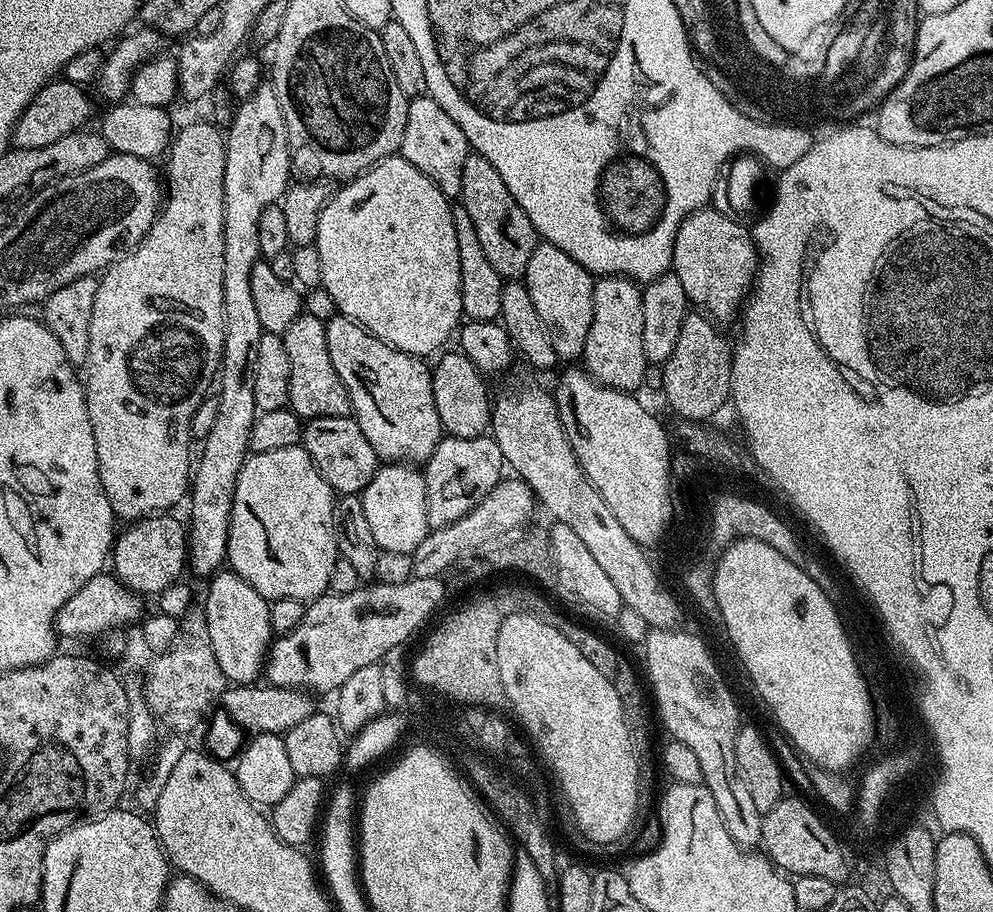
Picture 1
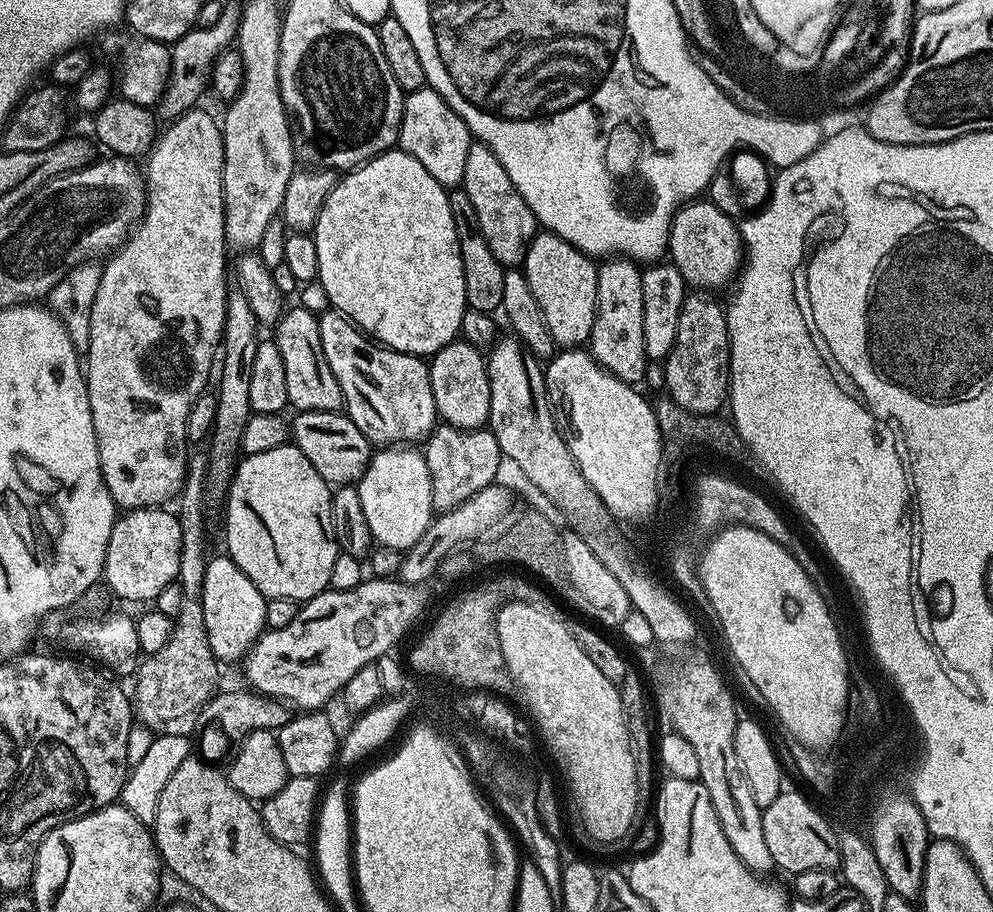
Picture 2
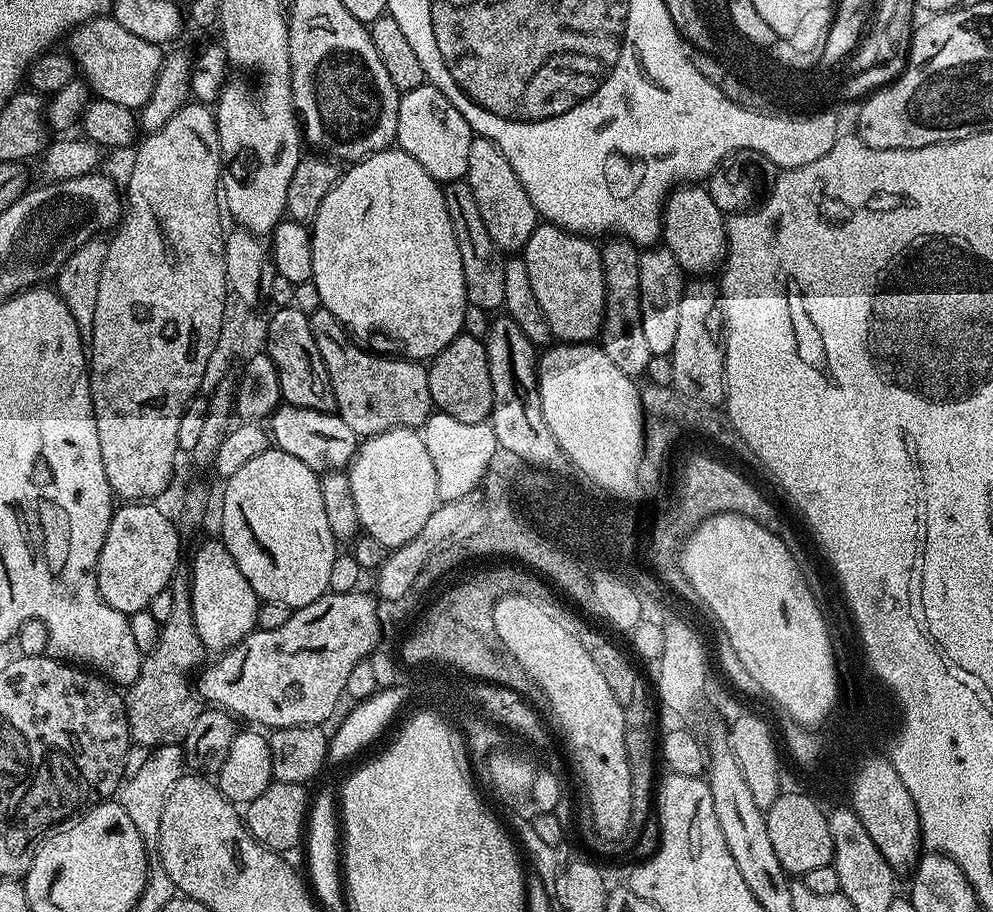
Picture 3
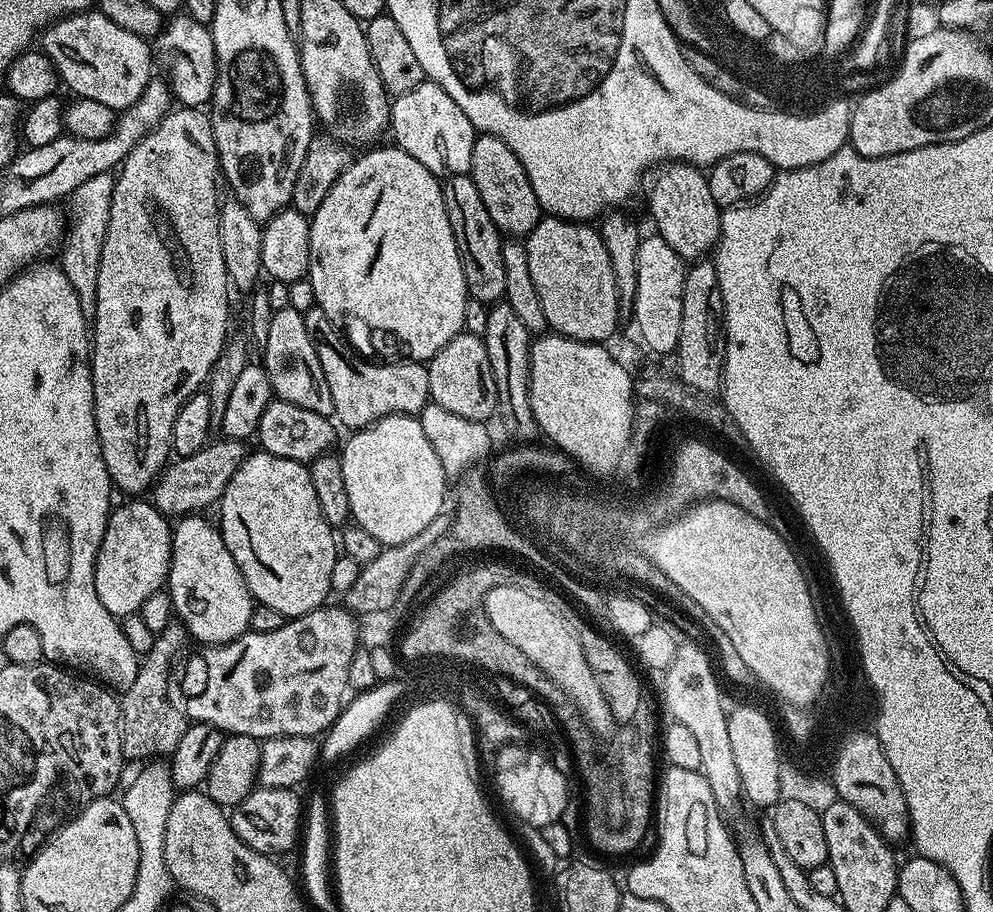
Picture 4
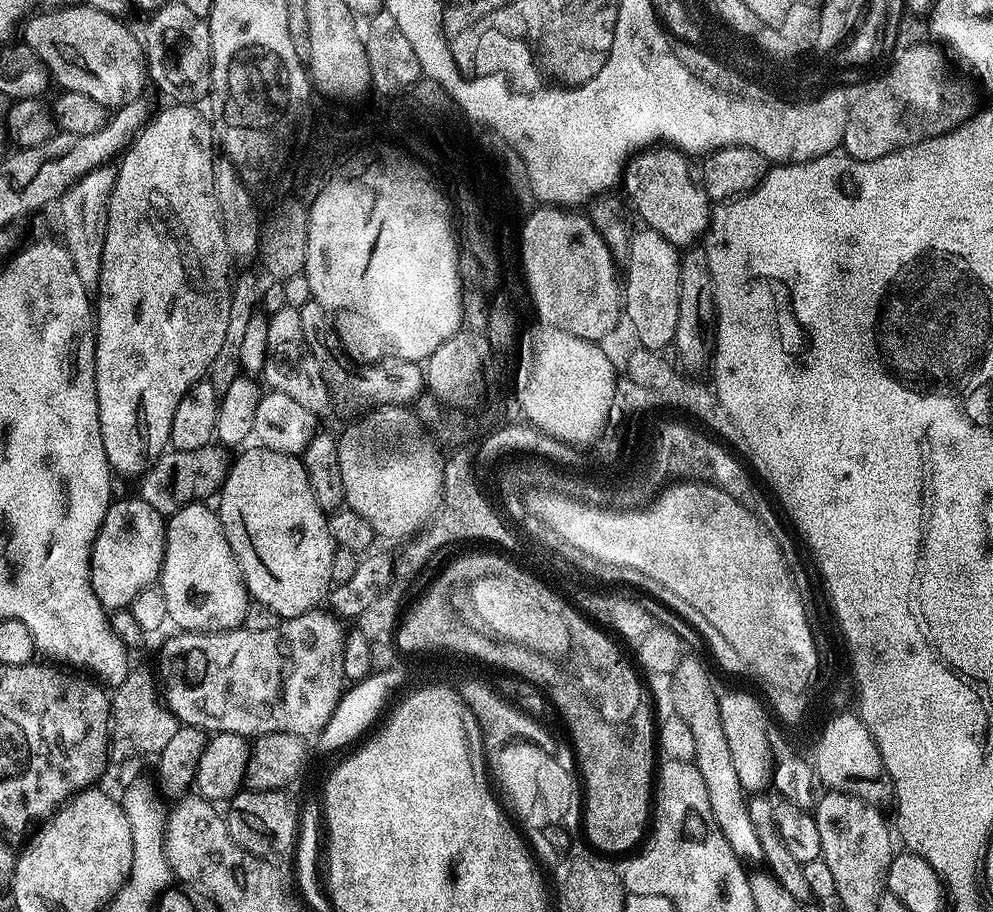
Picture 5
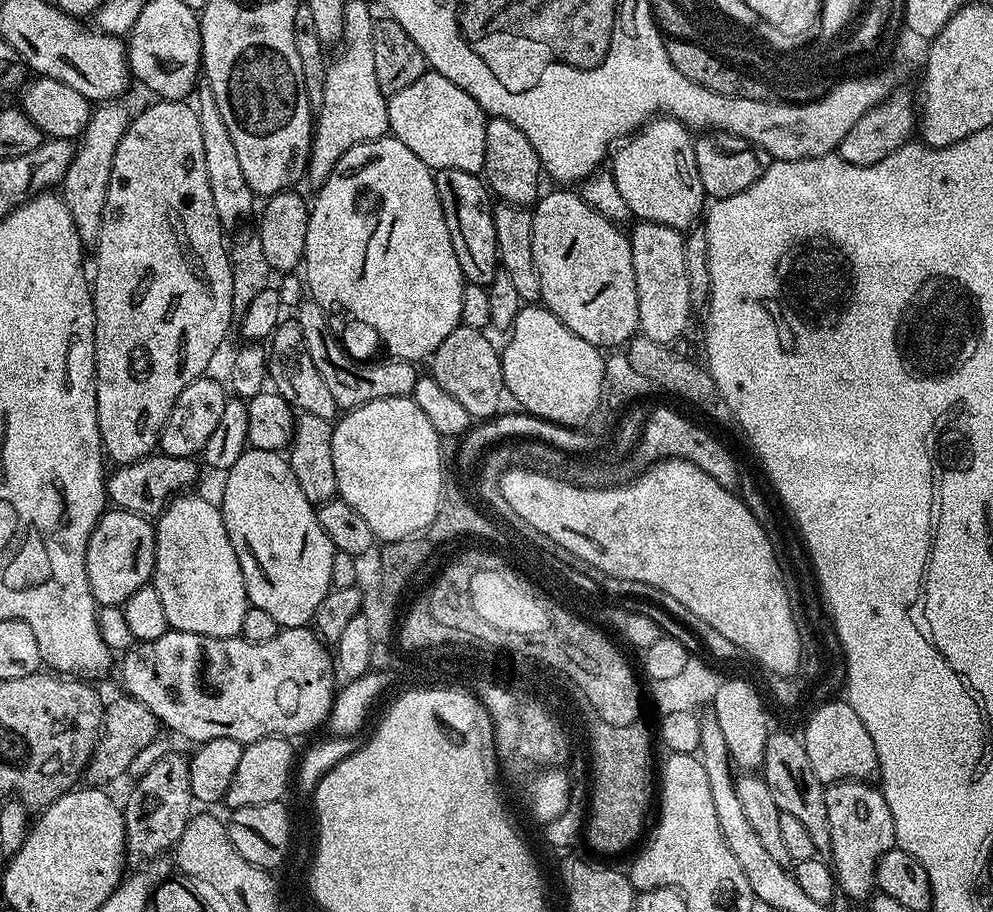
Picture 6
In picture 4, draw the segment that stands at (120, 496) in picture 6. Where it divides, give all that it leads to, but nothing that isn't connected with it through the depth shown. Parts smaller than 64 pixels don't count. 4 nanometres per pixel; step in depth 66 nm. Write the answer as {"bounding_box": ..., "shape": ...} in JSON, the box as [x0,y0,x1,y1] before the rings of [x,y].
{"bounding_box":[150,439,246,518],"shape":[[[213,439],[194,454],[173,459],[156,477],[150,492],[152,495],[150,500],[159,512],[169,518],[179,518],[185,514],[195,513],[197,510],[204,510],[200,508],[206,507],[207,504],[215,505],[219,501],[230,478],[238,470],[238,466],[246,455],[243,439],[219,439]]]}

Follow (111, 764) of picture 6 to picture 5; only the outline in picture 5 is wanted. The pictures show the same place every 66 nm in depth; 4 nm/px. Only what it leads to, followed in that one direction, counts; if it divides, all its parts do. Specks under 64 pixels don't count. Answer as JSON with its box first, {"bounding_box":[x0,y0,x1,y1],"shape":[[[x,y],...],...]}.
{"bounding_box":[110,674,178,760],"shape":[[[129,674],[126,682],[111,693],[112,719],[110,721],[110,756],[116,760],[136,760],[139,756],[156,758],[169,745],[178,727],[178,721],[162,703],[155,685],[146,676]]]}

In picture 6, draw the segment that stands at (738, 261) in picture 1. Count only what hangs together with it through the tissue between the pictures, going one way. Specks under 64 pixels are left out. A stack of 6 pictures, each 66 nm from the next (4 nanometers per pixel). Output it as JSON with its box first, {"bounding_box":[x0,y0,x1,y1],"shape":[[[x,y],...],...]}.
{"bounding_box":[610,118,706,229],"shape":[[[652,118],[641,124],[620,146],[616,157],[615,152],[611,157],[610,171],[629,213],[636,216],[637,221],[649,220],[671,228],[691,229],[706,208],[702,178],[698,178],[693,133],[675,118]]]}

